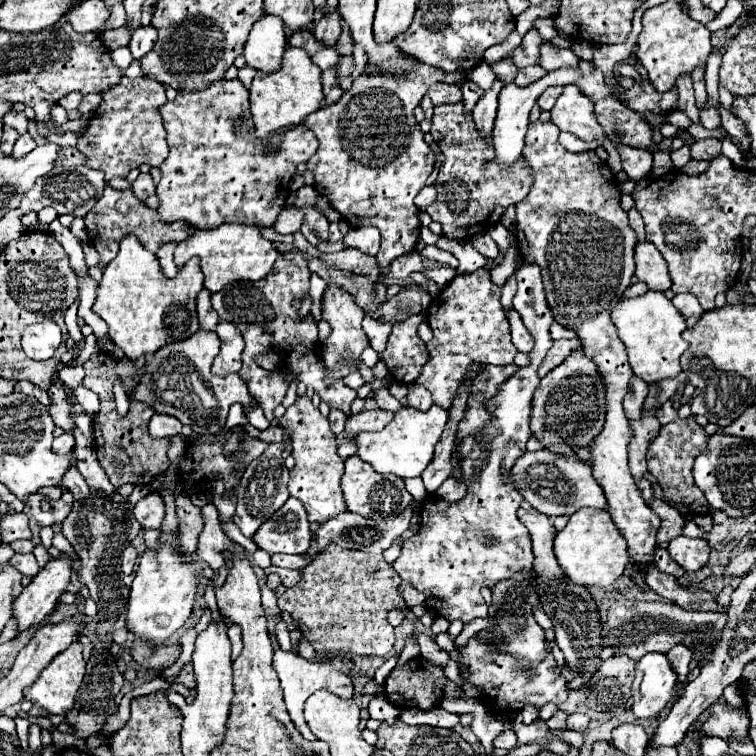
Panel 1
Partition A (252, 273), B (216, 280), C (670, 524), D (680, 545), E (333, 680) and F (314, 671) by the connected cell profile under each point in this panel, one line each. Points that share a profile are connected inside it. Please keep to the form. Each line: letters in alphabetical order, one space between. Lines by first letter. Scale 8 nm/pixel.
A B
C
D
E F

